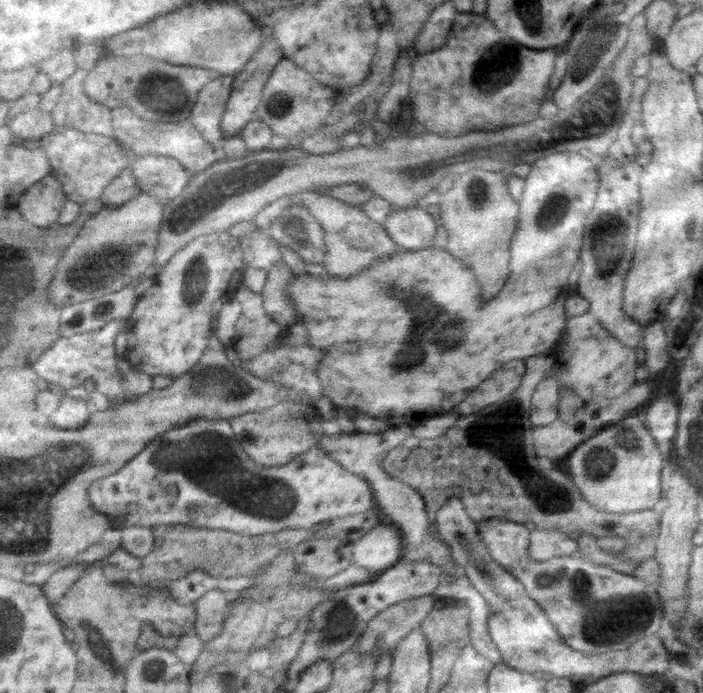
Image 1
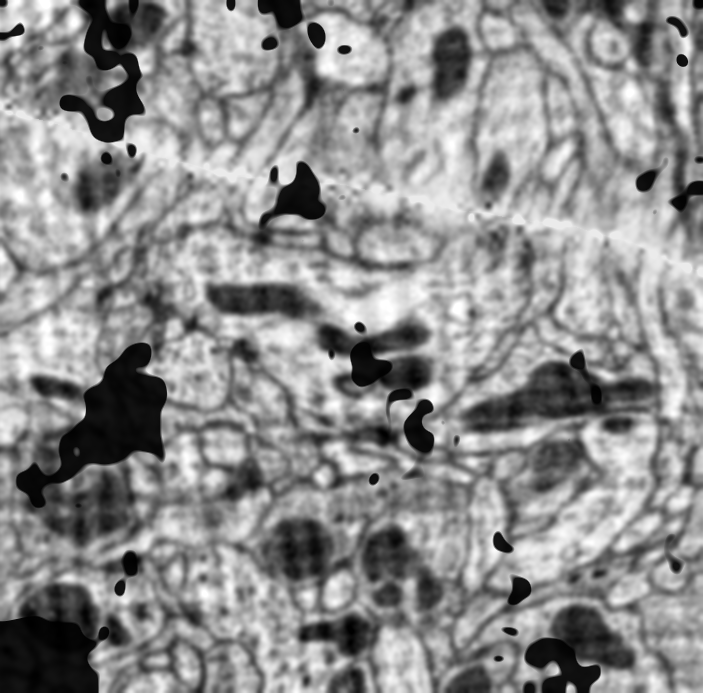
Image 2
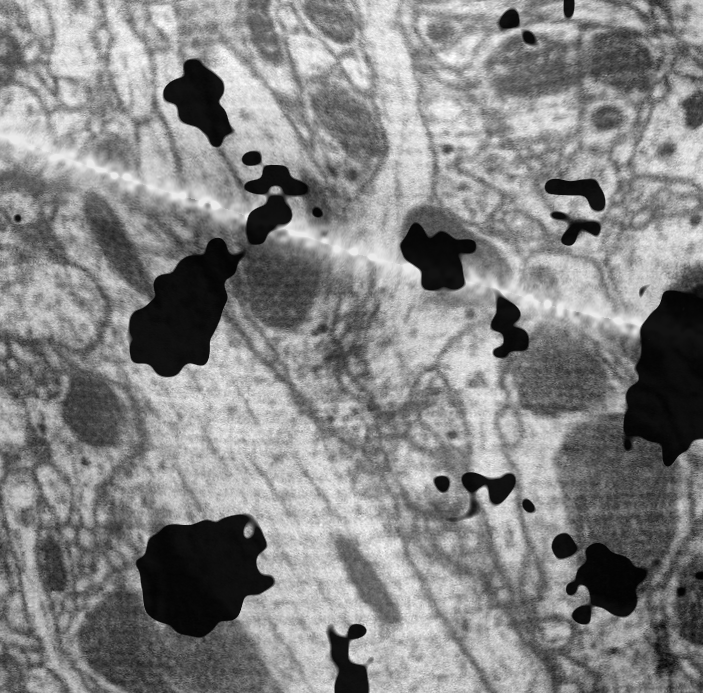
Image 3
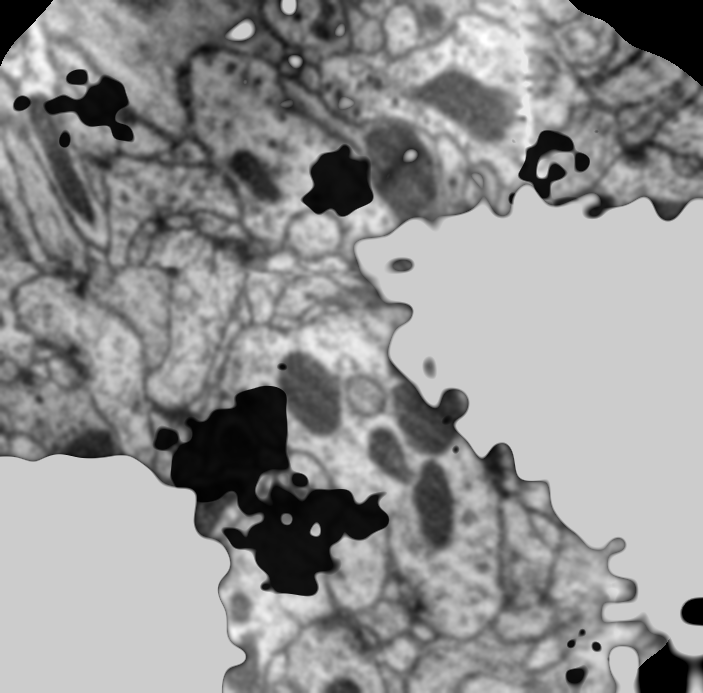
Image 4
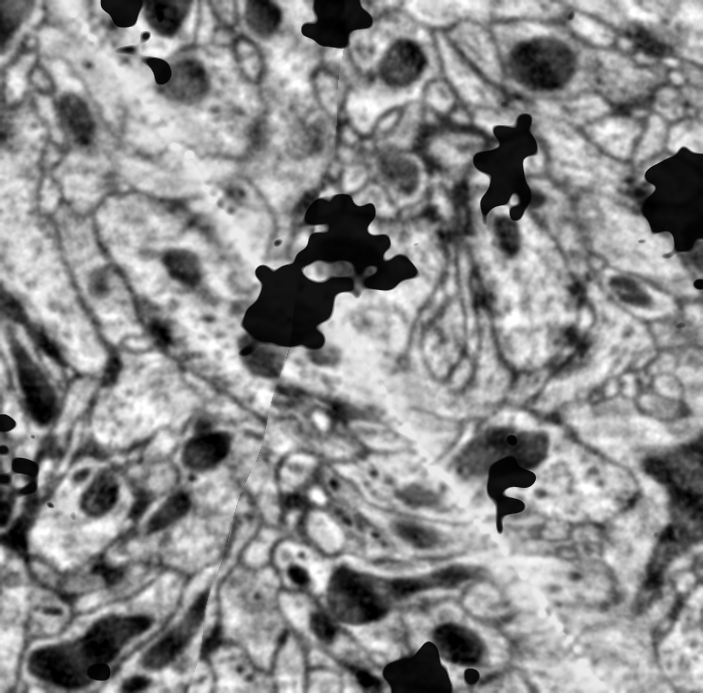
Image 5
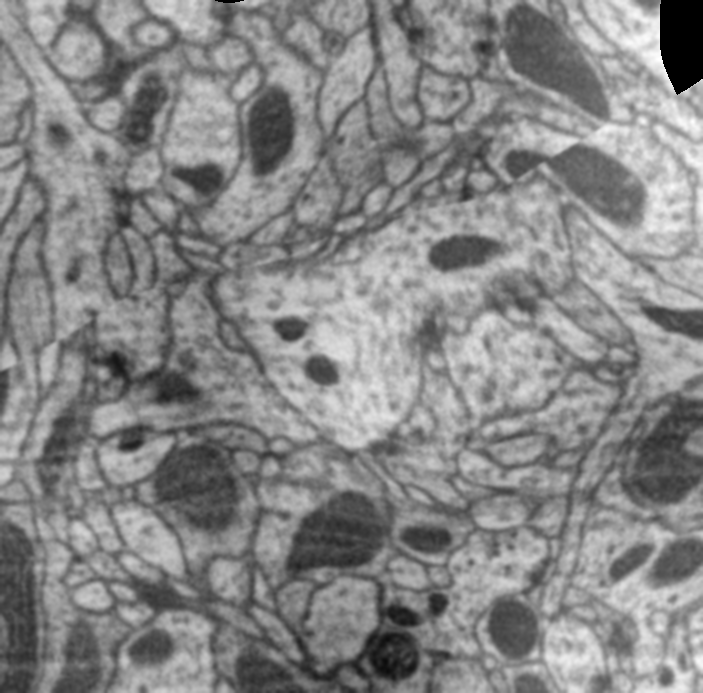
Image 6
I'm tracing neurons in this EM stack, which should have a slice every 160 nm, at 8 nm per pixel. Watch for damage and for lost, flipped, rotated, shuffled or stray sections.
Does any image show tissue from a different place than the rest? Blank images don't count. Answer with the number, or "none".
3

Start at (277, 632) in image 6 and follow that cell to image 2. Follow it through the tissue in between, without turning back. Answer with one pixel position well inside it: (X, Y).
(475, 614)

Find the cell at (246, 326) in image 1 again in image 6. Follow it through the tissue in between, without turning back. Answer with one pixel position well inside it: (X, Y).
(425, 468)

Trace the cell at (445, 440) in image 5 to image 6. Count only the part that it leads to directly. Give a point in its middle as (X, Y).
(524, 450)

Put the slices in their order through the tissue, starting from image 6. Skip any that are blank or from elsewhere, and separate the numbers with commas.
6, 2, 4, 5, 1

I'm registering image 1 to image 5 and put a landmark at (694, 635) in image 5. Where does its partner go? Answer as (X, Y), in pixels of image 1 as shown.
(37, 648)

